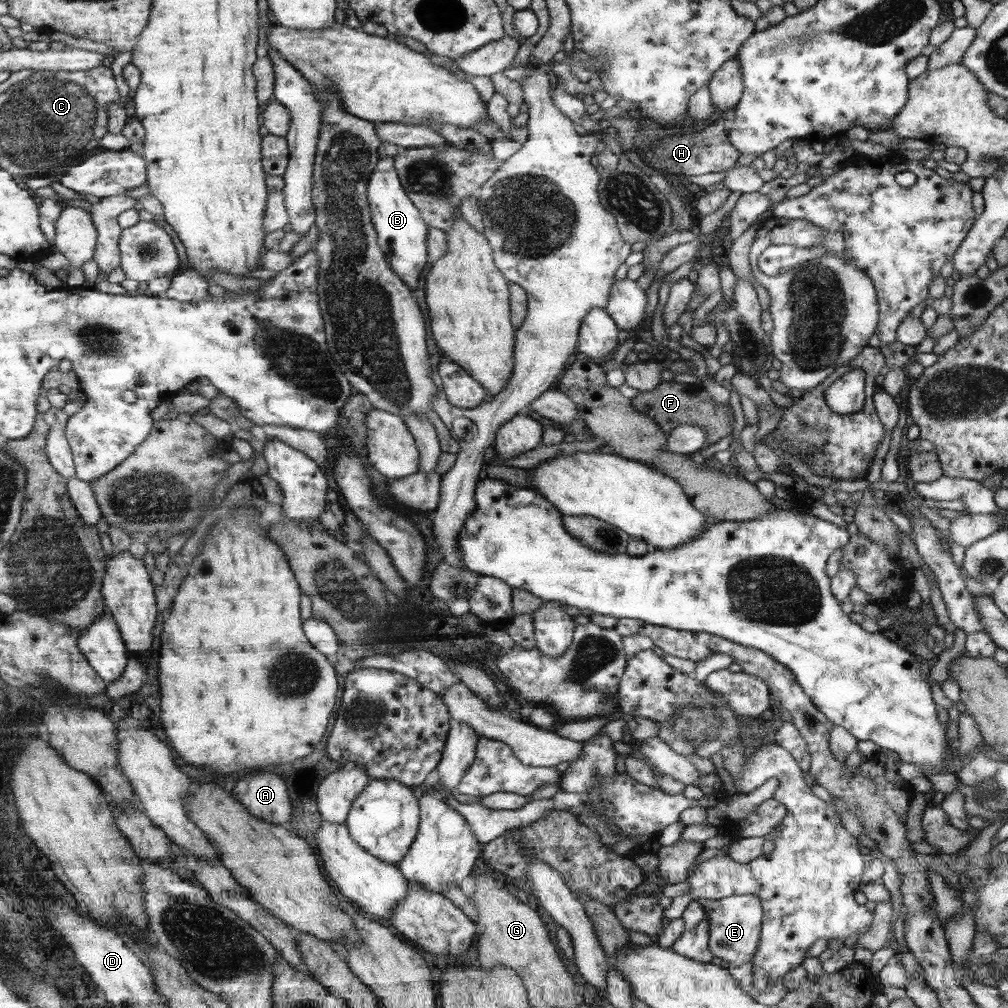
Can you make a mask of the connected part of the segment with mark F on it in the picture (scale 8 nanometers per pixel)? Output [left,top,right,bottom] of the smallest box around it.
[631,381,735,445]

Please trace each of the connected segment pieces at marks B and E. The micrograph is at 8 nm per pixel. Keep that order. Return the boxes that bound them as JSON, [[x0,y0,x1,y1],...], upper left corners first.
[[368,156,428,290],[696,894,763,993]]

